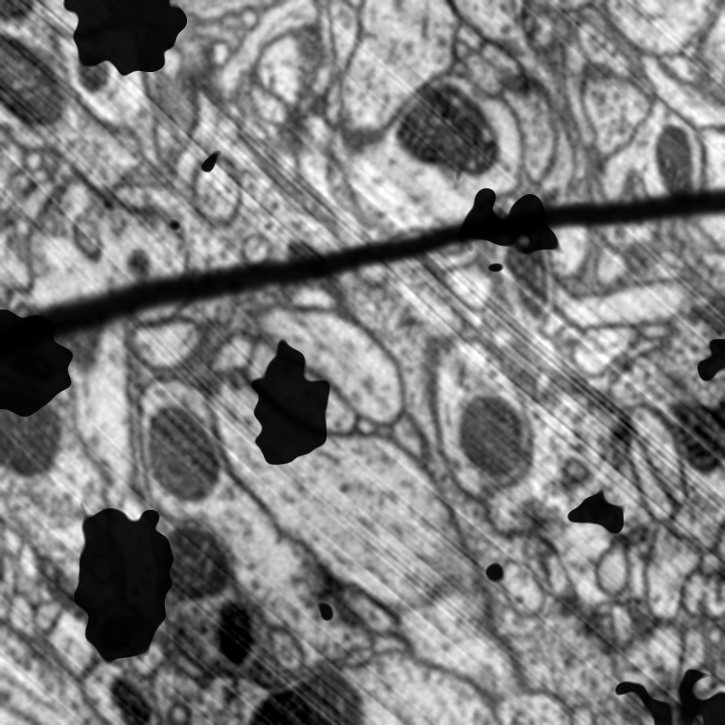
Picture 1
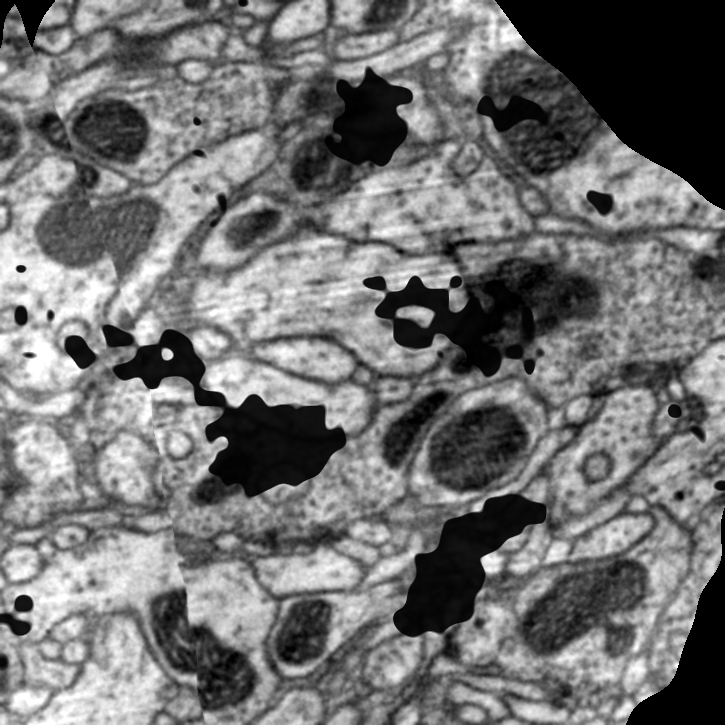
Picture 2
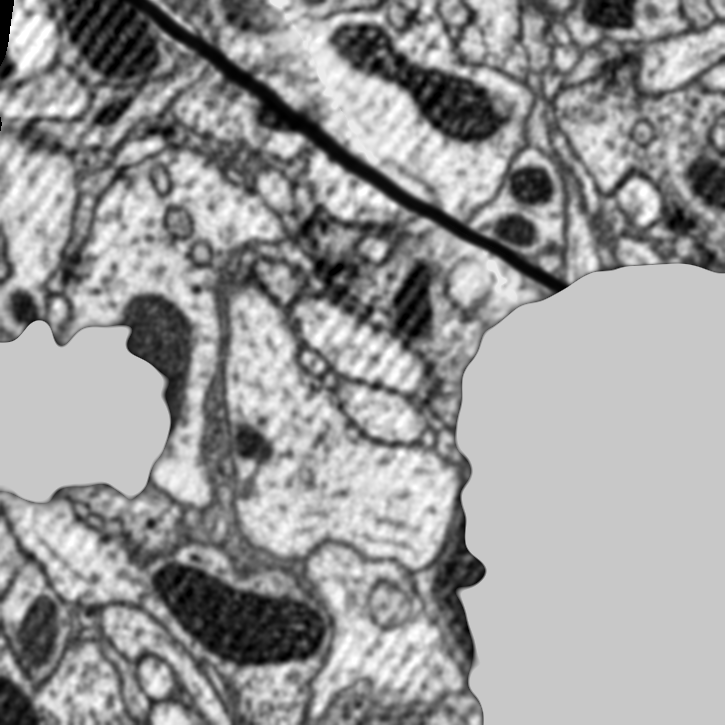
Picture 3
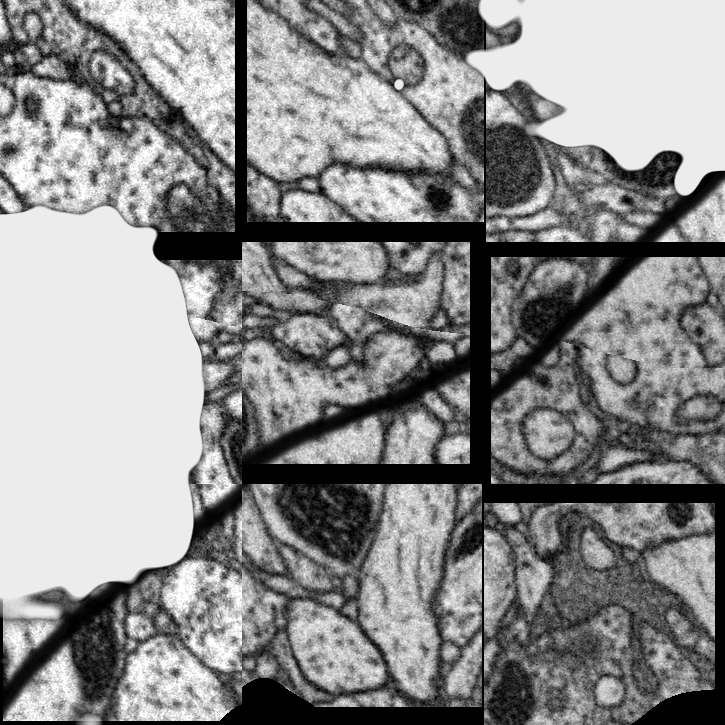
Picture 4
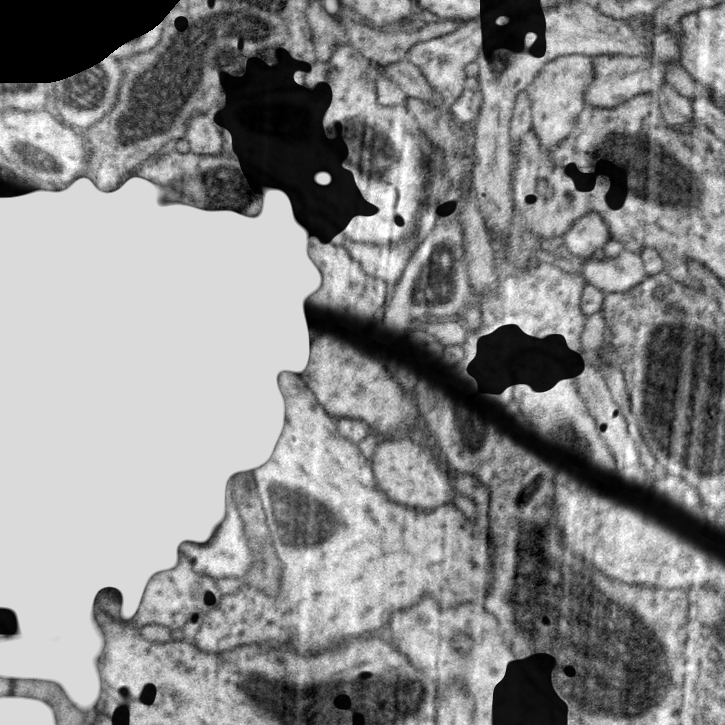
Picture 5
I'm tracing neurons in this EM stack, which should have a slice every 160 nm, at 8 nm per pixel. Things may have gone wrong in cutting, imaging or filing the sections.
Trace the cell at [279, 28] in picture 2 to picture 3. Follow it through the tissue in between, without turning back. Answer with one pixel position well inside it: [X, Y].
[157, 679]

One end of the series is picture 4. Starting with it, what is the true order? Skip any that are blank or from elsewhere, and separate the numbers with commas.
4, 1, 2, 3, 5

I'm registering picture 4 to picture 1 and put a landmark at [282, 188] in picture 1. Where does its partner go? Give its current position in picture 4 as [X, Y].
[496, 460]

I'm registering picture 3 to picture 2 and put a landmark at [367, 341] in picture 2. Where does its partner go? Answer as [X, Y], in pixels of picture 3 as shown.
[413, 463]

